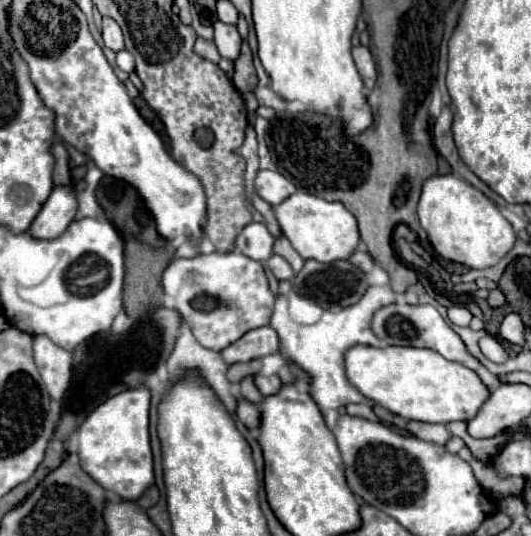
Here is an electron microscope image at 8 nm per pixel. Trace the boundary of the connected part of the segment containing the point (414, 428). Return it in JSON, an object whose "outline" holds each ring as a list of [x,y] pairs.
{"outline":[[[407,420],[405,430],[421,440],[435,442],[435,444],[447,444],[451,436],[443,424],[427,424],[427,422],[417,422],[417,420]]]}

